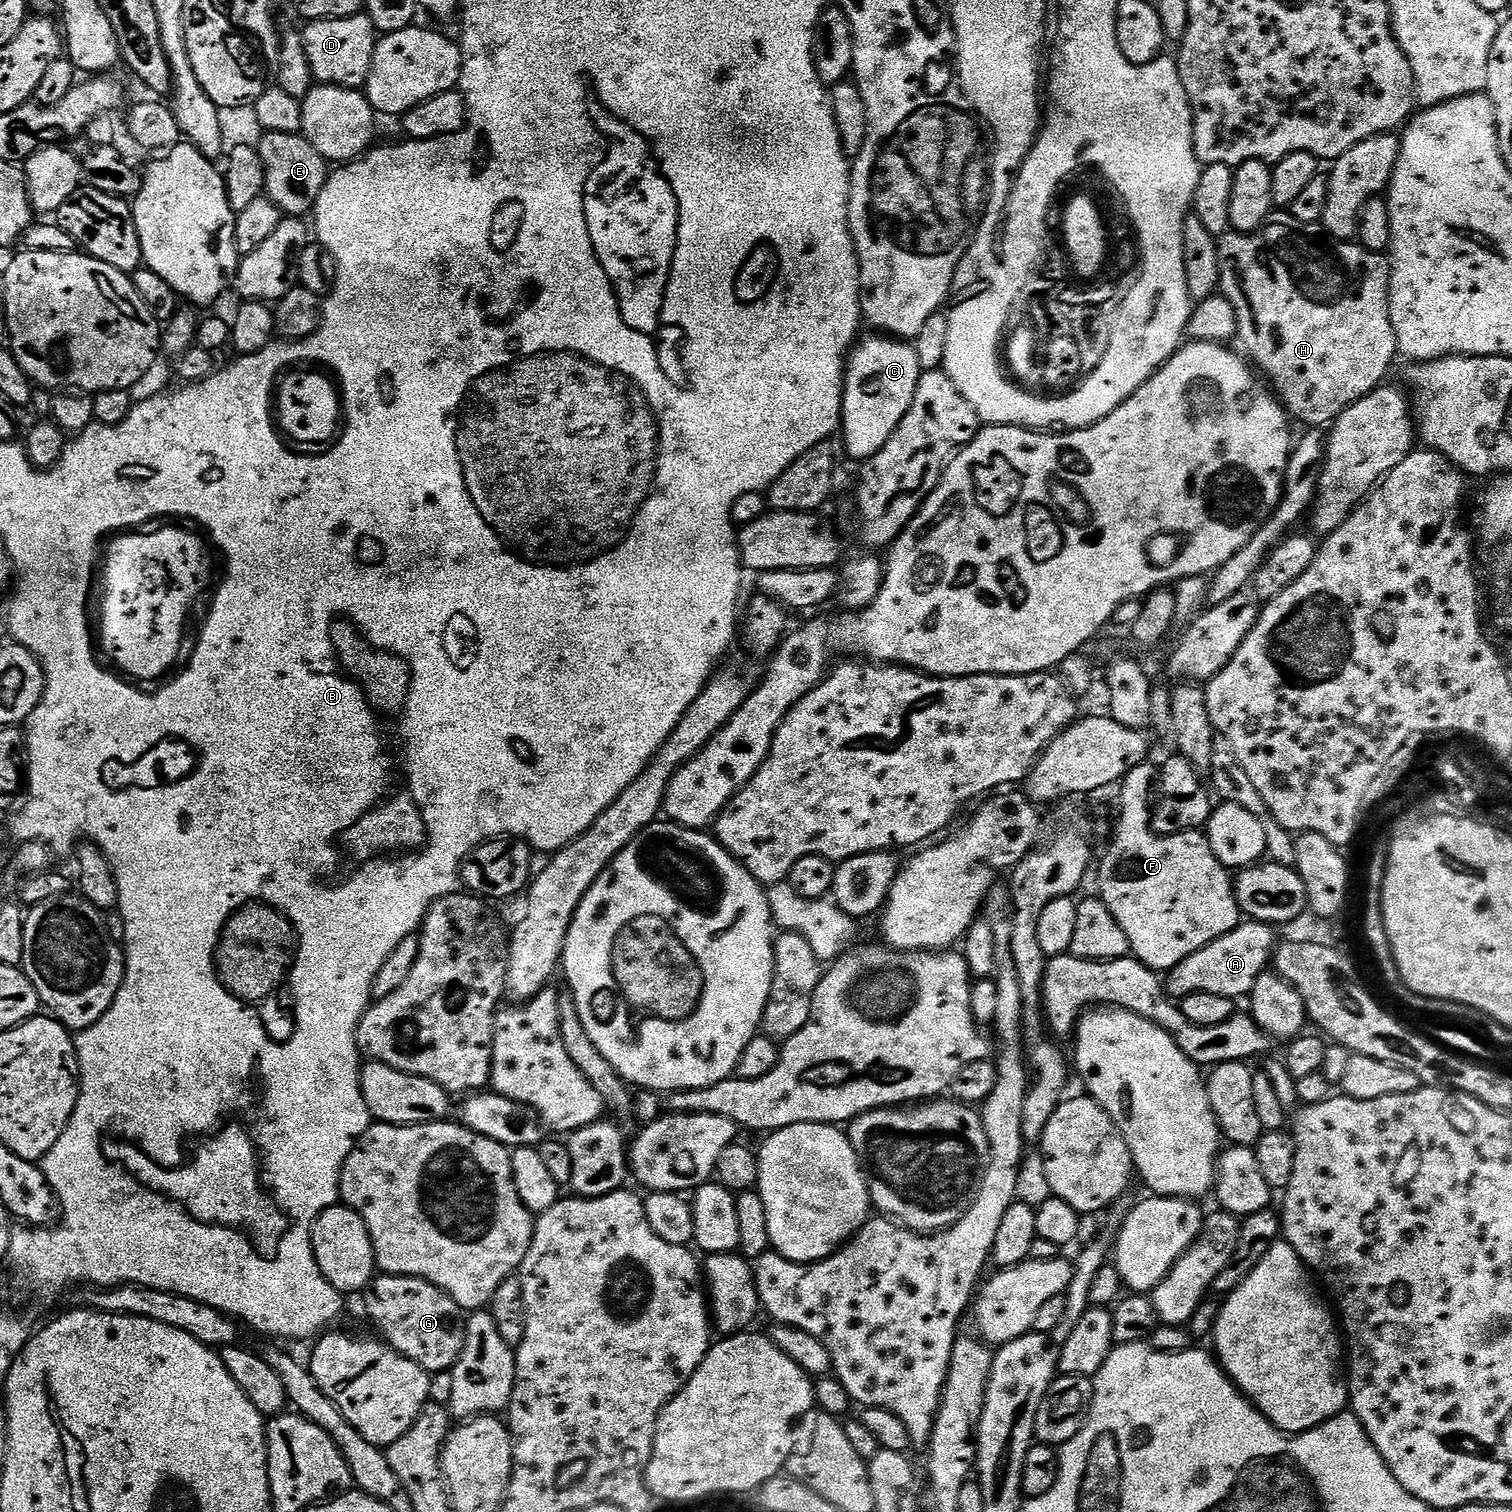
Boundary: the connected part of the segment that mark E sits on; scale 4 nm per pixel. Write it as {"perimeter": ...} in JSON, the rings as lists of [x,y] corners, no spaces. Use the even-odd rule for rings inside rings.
{"perimeter":[[[264,132],[258,151],[264,167],[264,191],[288,218],[304,218],[315,209],[318,194],[330,175],[329,161],[325,160],[314,146],[300,134]]]}

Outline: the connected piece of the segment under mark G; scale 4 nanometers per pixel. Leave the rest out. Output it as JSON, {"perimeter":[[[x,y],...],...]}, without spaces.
{"perimeter":[[[380,1274],[363,1293],[364,1308],[388,1347],[401,1352],[429,1374],[453,1368],[462,1354],[466,1312],[438,1286],[413,1276]]]}

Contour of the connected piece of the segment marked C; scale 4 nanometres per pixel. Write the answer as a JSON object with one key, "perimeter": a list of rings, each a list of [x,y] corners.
{"perimeter":[[[872,334],[857,339],[854,347],[846,357],[844,370],[844,411],[842,413],[842,437],[844,436],[844,448],[850,455],[858,459],[858,462],[868,460],[886,442],[890,442],[890,434],[898,430],[902,418],[906,418],[906,410],[914,402],[914,390],[918,390],[920,373],[922,371],[918,362],[918,354],[915,347],[907,339],[893,338],[887,334]]]}

